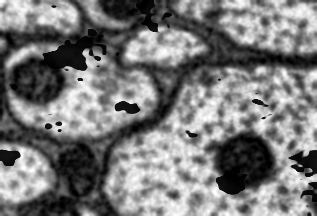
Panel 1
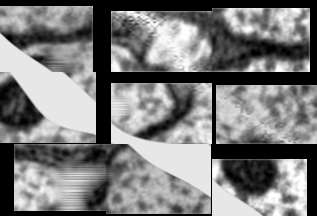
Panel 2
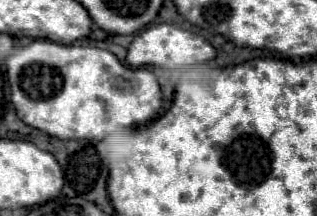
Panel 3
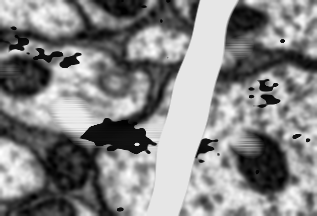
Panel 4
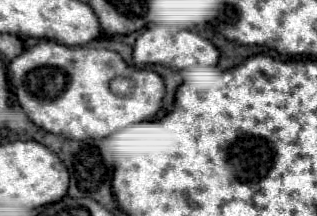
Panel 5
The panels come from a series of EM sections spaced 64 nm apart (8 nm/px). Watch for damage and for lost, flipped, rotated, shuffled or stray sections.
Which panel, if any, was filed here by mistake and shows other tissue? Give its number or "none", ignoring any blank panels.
none

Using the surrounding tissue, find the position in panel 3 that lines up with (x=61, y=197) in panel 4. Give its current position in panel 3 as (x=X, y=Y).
(x=78, y=201)

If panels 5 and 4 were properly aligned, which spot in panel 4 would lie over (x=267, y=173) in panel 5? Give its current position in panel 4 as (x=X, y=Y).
(x=283, y=177)

